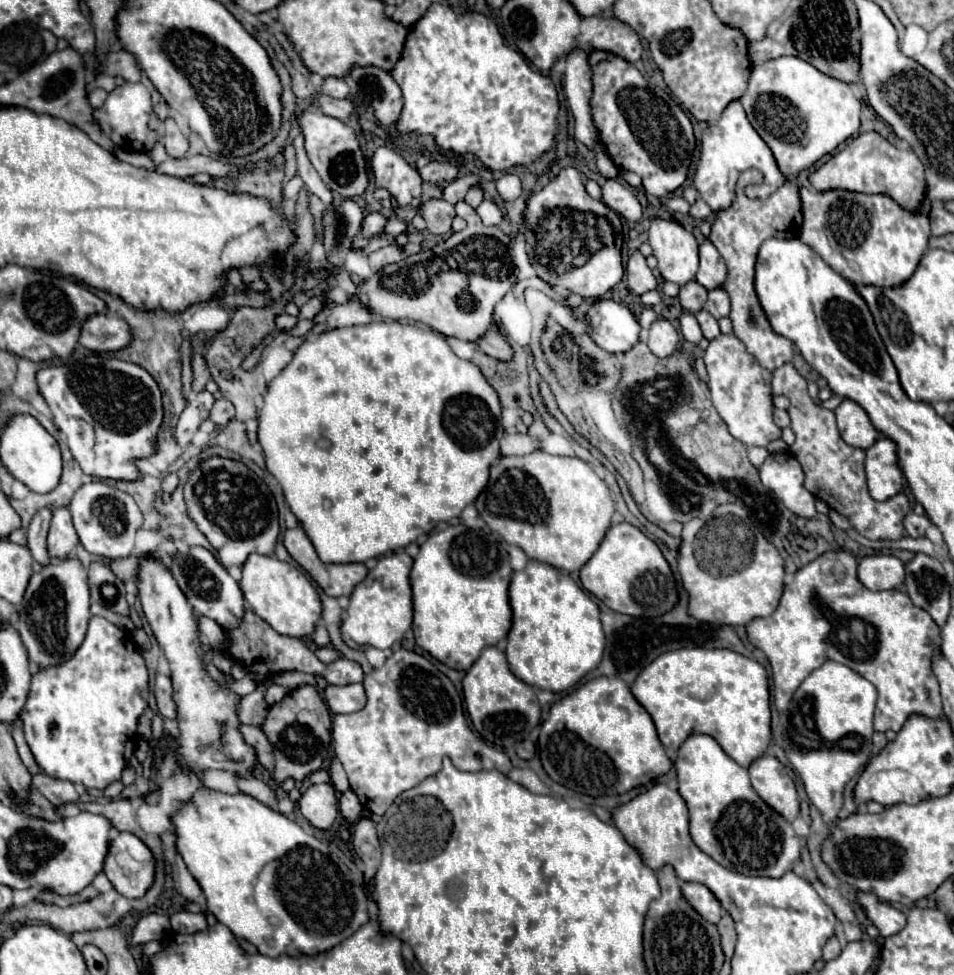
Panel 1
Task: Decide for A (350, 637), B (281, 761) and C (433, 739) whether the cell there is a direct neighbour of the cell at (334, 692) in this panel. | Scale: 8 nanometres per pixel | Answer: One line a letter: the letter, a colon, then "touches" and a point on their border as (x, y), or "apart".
A: apart
B: touches (326, 703)
C: touches (359, 709)

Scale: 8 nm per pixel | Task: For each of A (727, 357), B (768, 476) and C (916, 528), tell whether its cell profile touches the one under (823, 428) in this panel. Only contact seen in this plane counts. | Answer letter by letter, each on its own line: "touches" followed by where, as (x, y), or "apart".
A: touches (771, 383)
B: touches (803, 472)
C: touches (903, 522)

